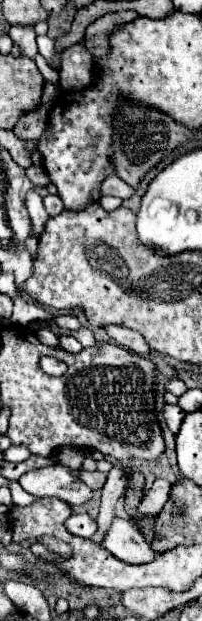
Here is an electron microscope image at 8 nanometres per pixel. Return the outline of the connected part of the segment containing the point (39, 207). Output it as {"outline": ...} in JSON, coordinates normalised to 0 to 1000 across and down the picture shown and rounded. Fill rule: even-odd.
{"outline":[[[144,308],[144,317],[134,317],[134,337],[144,337],[144,346],[153,346],[153,359],[163,359],[163,372],[173,375],[203,375],[213,372],[213,362],[223,356],[243,353],[243,346],[223,343],[223,333],[213,333],[213,324],[203,317],[173,311],[173,308]]]}

